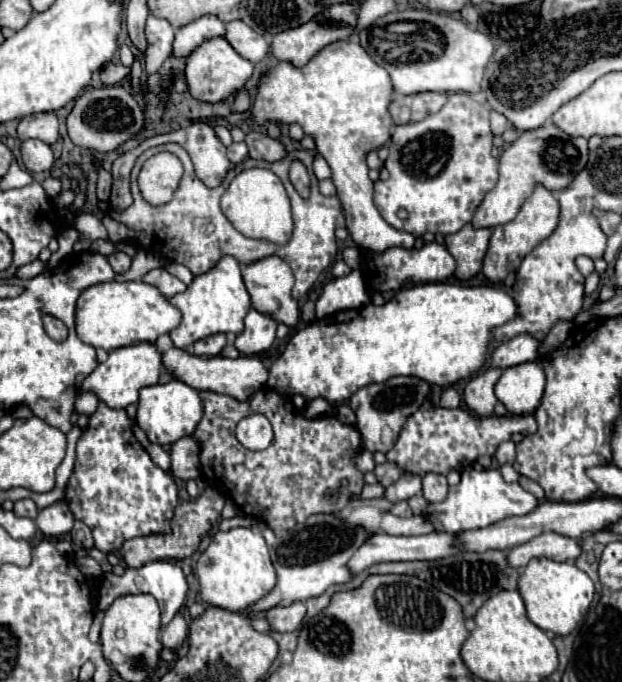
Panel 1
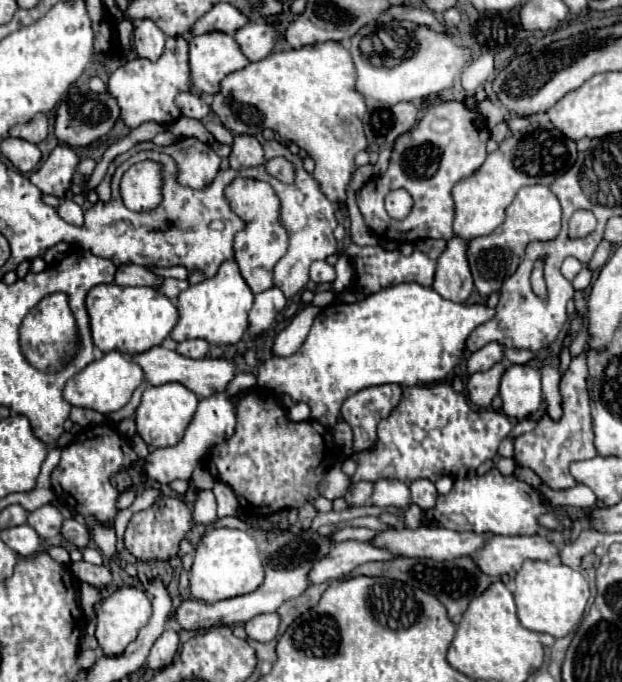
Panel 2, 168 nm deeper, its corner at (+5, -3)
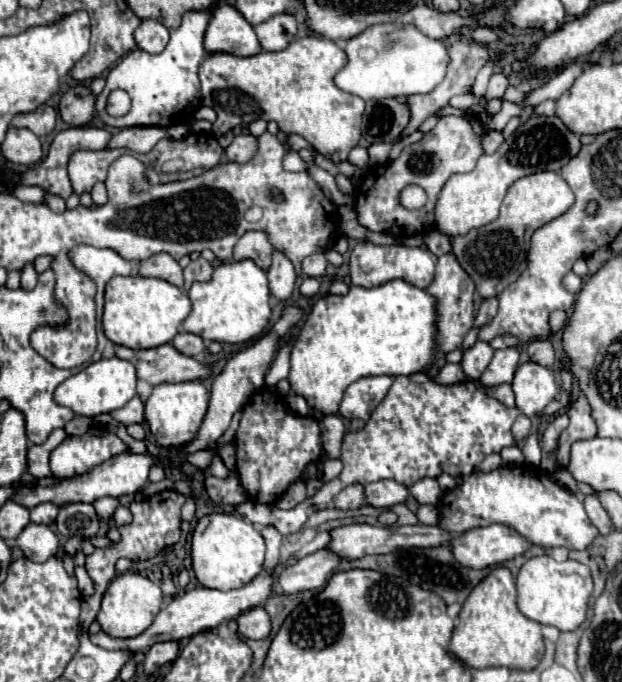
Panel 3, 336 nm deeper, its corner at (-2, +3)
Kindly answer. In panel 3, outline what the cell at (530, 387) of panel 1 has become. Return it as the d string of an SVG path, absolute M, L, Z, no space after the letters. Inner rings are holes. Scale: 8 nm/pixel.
M528 361L516 369L512 391L516 395L516 407L526 417L534 417L560 393L560 387L548 367Z

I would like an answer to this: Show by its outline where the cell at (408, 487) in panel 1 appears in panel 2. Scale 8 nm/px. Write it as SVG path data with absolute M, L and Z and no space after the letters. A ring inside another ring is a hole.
M381 479L373 483L371 503L377 507L399 507L405 509L411 503L409 487L397 479Z

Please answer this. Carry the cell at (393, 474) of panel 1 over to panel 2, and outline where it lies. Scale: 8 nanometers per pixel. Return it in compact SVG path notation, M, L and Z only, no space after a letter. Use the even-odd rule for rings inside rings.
M361 481L361 483L353 483L353 485L349 485L349 489L347 489L347 493L345 493L345 501L347 501L347 505L357 505L357 507L361 507L361 505L365 505L367 501L369 501L369 497L371 497L371 491L373 491L373 483L369 483L369 481Z

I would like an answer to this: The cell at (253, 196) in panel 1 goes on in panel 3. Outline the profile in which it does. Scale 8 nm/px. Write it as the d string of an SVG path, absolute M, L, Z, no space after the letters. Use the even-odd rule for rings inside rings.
M264 231L244 233L234 247L234 257L248 257L264 271L268 271L272 265L272 253L274 253L274 247L270 243L268 233Z

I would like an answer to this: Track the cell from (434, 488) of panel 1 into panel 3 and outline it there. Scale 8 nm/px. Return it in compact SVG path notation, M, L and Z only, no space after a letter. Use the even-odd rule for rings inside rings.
M432 477L416 481L416 485L410 487L410 493L416 497L416 501L420 505L436 505L440 501L440 497L442 497L438 481L432 479Z

